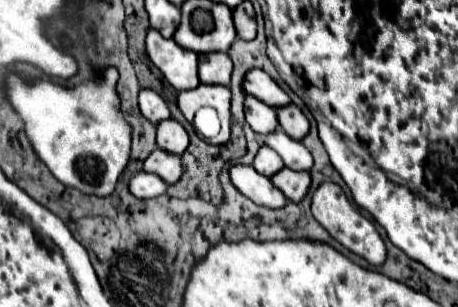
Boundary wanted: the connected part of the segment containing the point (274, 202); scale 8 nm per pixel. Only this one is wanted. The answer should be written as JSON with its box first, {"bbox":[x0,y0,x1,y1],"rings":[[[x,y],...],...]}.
{"bbox":[228,164,286,208],"rings":[[[234,164],[234,166],[230,166],[228,172],[230,172],[232,184],[252,202],[270,206],[270,208],[278,208],[278,206],[286,204],[284,194],[270,182],[270,178],[256,172],[254,166]]]}

